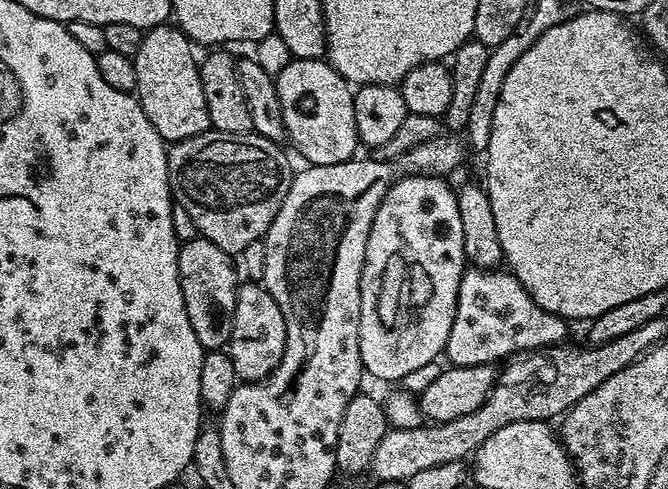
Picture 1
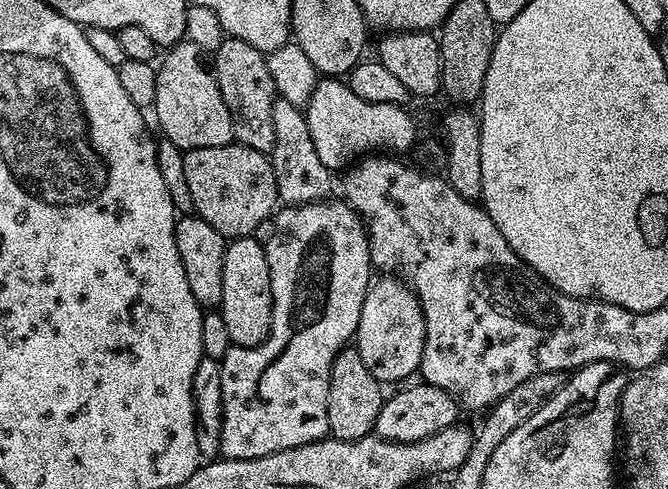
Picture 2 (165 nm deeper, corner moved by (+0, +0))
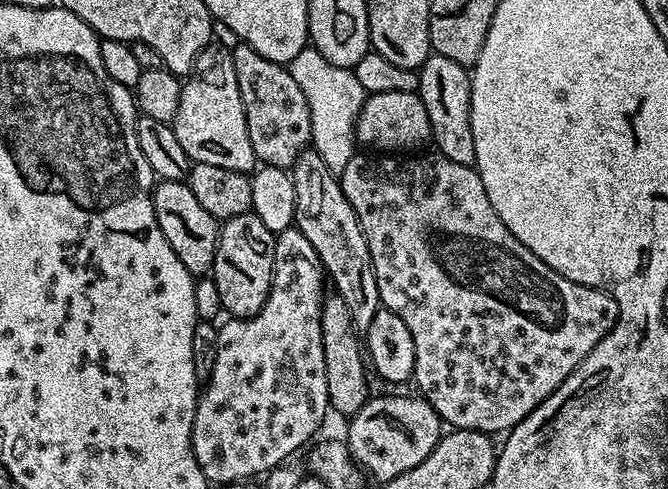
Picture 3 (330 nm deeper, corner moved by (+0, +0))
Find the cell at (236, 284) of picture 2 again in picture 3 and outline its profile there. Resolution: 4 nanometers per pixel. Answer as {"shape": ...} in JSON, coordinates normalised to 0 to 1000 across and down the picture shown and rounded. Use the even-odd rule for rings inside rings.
{"shape":[[[377,429],[329,458],[329,493],[314,569],[326,585],[335,638],[347,650],[379,646],[392,634],[407,591],[413,534],[413,485]]]}

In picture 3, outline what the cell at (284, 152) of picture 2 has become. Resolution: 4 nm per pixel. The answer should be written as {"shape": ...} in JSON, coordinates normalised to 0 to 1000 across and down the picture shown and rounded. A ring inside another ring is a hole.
{"shape":[[[460,303],[436,344],[442,401],[442,464],[458,481],[470,503],[478,532],[485,538],[485,554],[499,591],[521,630],[534,677],[548,679],[558,656],[560,642],[570,630],[564,573],[560,569],[558,536],[554,528],[552,499],[540,470],[530,425],[510,389],[509,370],[493,348],[482,319],[469,303]]]}

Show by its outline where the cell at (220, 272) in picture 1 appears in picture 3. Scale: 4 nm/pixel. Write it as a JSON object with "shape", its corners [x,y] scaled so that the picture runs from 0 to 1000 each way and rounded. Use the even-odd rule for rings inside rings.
{"shape":[[[240,368],[228,387],[228,419],[237,462],[254,495],[254,511],[266,519],[272,544],[290,569],[305,569],[316,558],[323,526],[323,505],[329,493],[329,458],[290,405],[290,389],[272,368]]]}

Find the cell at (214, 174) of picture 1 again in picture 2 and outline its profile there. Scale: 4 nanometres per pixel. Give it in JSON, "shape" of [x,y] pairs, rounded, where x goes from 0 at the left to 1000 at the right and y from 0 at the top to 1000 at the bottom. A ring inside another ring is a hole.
{"shape":[[[344,292],[338,299],[308,299],[307,303],[284,303],[275,313],[278,331],[278,372],[284,378],[284,405],[293,423],[292,440],[314,454],[326,479],[343,493],[358,483],[376,483],[385,464],[400,448],[409,448],[416,425],[412,350],[407,329],[397,313],[380,307],[367,294]]]}

